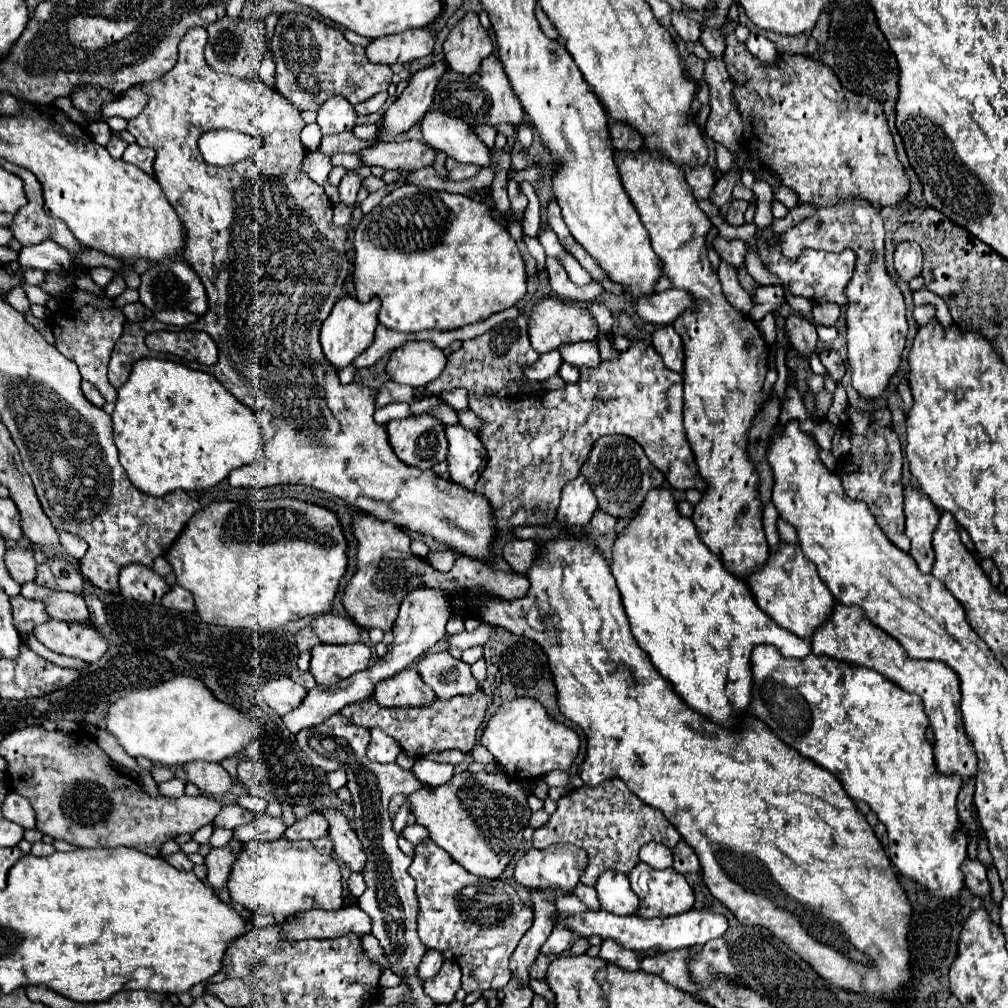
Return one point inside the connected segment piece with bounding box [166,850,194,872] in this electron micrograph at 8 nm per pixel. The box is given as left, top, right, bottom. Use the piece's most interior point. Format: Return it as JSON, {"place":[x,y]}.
{"place":[178,859]}

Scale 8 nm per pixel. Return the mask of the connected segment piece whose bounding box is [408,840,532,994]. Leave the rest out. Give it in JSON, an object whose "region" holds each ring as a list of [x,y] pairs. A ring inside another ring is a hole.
{"region":[[[432,840],[420,842],[416,846],[414,862],[410,866],[410,876],[416,880],[416,896],[420,902],[420,916],[418,916],[418,936],[426,948],[434,950],[450,950],[462,968],[462,988],[470,992],[484,992],[484,990],[502,990],[510,980],[508,960],[518,946],[518,940],[530,928],[532,912],[530,908],[518,898],[516,890],[510,882],[504,880],[486,880],[478,876],[470,876],[456,864],[442,848],[438,848]]]}

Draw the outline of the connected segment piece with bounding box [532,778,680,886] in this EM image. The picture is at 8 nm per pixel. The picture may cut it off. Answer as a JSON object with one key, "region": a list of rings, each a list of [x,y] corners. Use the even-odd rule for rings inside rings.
{"region":[[[620,778],[606,780],[594,788],[582,786],[580,790],[560,798],[556,806],[558,808],[550,816],[548,824],[534,830],[532,844],[538,850],[552,844],[574,844],[586,850],[588,866],[580,876],[580,882],[586,886],[594,886],[596,876],[600,876],[606,868],[630,874],[630,870],[638,864],[638,850],[648,842],[660,842],[668,848],[674,848],[674,844],[680,842],[678,830],[664,818],[664,814],[634,796]]]}

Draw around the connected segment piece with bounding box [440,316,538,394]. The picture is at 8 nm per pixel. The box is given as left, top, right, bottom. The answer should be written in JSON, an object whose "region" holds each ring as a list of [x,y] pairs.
{"region":[[[518,316],[514,320],[504,320],[502,324],[496,324],[490,332],[476,336],[472,340],[466,340],[458,352],[452,352],[448,356],[448,364],[440,378],[446,378],[446,384],[450,390],[454,388],[466,388],[474,394],[484,394],[486,388],[500,390],[506,388],[512,380],[524,380],[522,366],[532,364],[538,358],[538,352],[530,346],[528,332],[526,332],[528,318]]]}

